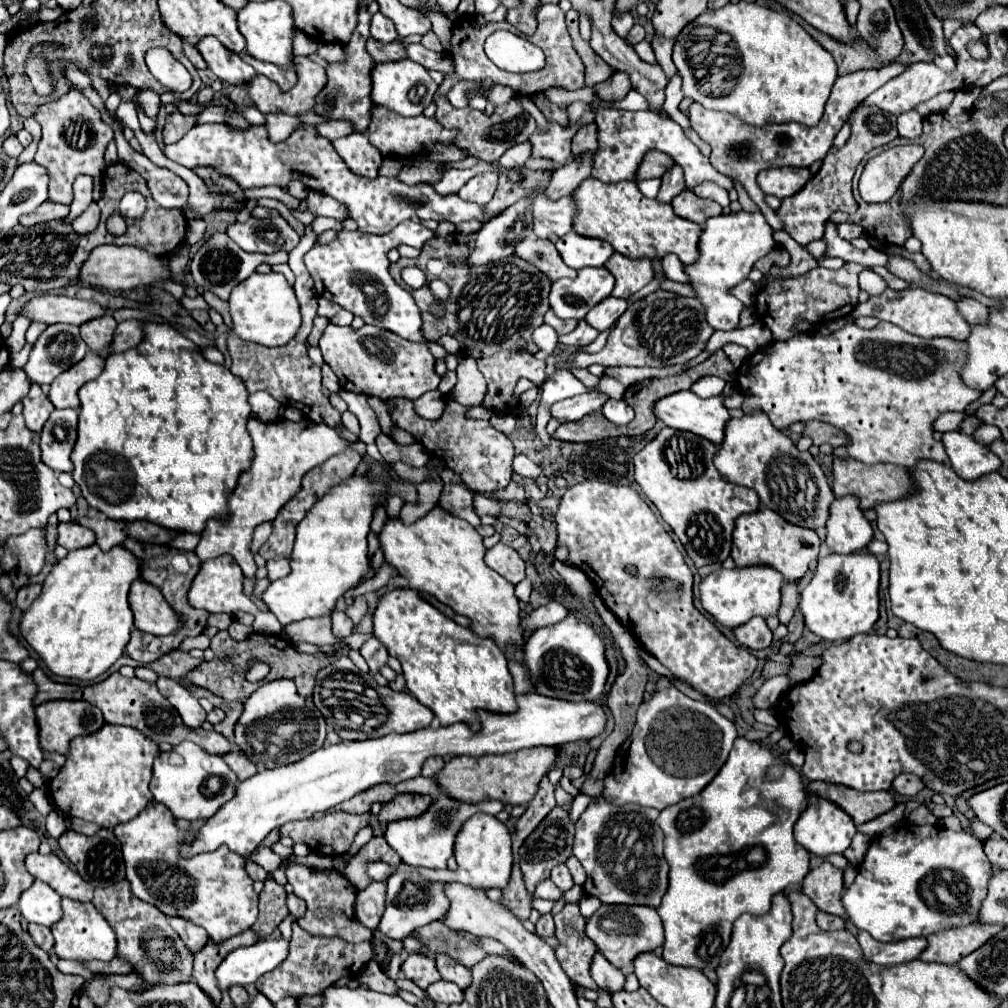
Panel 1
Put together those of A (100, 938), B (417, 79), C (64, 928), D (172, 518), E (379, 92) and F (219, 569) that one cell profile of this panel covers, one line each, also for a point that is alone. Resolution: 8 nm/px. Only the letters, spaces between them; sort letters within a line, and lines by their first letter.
A C
B E
D
F

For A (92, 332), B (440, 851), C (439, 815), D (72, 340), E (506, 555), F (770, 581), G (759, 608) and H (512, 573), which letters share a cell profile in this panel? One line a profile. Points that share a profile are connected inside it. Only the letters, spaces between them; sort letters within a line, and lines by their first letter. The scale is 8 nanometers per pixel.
A
B C
D
E H
F G

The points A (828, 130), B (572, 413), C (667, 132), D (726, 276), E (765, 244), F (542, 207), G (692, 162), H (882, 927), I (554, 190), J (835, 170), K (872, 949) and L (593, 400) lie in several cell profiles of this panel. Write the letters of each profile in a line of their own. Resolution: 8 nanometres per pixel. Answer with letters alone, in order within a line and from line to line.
A
B L
C G
D E
F
H
I
J
K

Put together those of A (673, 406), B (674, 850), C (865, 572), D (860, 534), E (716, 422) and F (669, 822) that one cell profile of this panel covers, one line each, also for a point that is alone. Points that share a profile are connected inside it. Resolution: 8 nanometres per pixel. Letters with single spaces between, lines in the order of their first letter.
A E
B F
C
D

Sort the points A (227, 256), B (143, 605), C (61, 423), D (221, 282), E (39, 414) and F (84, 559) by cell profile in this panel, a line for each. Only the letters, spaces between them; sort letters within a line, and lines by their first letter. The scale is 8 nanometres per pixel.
A D
B
C
E
F

